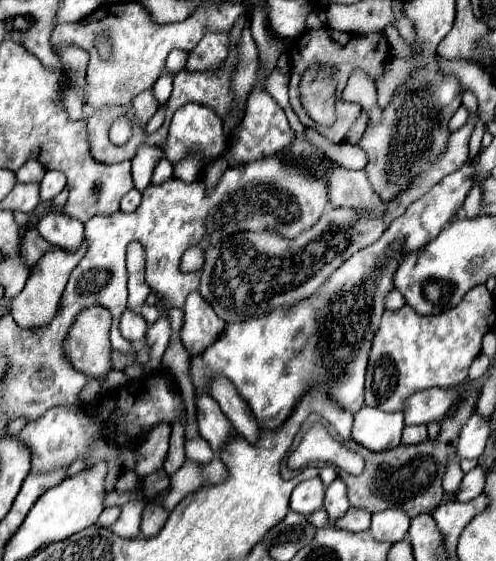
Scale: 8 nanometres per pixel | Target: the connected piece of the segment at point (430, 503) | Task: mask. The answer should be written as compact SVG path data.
M465 383L463 403L459 403L459 407L455 407L455 411L449 413L441 421L441 433L435 441L427 439L425 443L419 443L419 445L399 445L395 449L387 449L387 451L379 451L379 453L369 451L355 441L345 441L343 445L347 449L361 453L365 459L365 469L357 477L349 475L345 471L337 471L339 477L347 485L351 507L365 509L369 513L397 507L397 509L403 509L409 517L417 517L421 513L431 513L443 499L443 487L441 487L443 471L445 471L447 461L457 457L455 443L457 443L459 431L463 429L463 423L471 417L475 403L477 403L475 383Z

